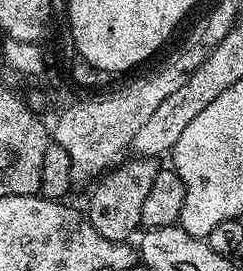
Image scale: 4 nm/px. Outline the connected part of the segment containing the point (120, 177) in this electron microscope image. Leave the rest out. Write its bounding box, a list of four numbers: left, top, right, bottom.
[85,155,161,242]

